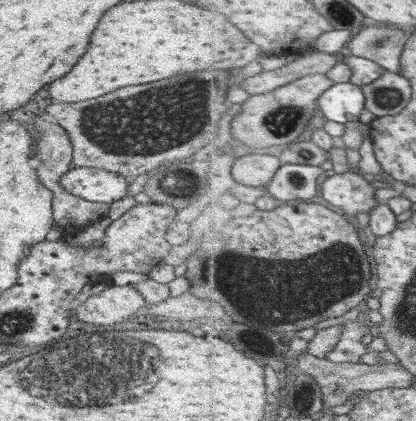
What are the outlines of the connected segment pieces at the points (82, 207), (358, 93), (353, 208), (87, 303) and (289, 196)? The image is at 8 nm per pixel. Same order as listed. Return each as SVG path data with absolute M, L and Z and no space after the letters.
M59 175L51 178L37 178L47 190L51 191L52 229L64 235L77 234L89 224L103 218L109 206L105 203L89 202L75 197L59 186Z
M351 81L335 83L320 96L318 103L321 120L340 123L358 121L366 108L366 95L359 84Z
M343 172L327 177L321 187L323 199L345 215L369 215L379 206L374 189L359 172Z
M107 282L103 291L74 306L79 321L86 326L97 326L95 330L105 330L129 324L129 320L134 320L135 311L146 305L144 298L133 286L115 286Z
M286 164L268 182L266 194L276 200L278 204L289 201L307 201L319 194L319 178L323 176L323 166L308 164Z

